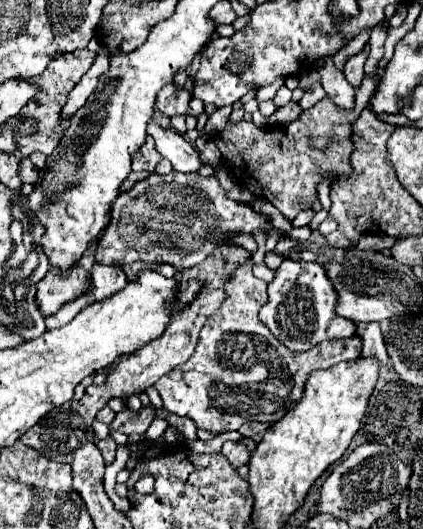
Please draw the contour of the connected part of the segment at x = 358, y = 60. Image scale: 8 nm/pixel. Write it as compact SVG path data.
M366 44L366 48L360 52L360 54L356 54L356 56L352 56L350 60L348 60L348 64L344 66L344 76L346 76L346 80L350 82L350 86L360 86L360 82L362 82L362 78L364 78L364 62L366 62L366 58L368 58L368 52L370 52L370 44Z

